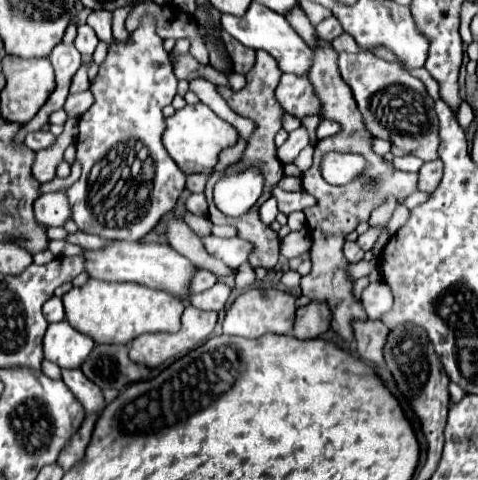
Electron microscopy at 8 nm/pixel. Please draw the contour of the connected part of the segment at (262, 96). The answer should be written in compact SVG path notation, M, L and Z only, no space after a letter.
M257 50L257 62L253 66L253 70L247 74L247 84L243 90L239 92L233 92L231 88L227 86L217 86L219 94L227 100L227 104L231 106L231 110L243 118L249 118L255 122L255 130L247 142L247 148L243 152L243 158L239 164L255 164L255 166L261 166L265 168L265 176L267 176L267 184L265 184L265 190L267 194L265 196L271 196L273 188L279 184L279 180L283 178L283 164L279 162L277 158L277 146L273 142L275 134L281 130L281 118L283 118L283 110L279 106L279 102L275 102L275 88L279 84L279 78L281 78L281 70L275 62L275 58L271 58L267 52L263 50Z

